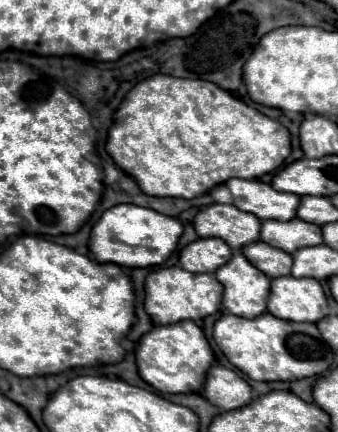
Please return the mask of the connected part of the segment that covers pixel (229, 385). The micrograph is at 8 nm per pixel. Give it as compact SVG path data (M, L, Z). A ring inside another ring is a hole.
M214 363L206 375L204 397L224 411L240 409L240 405L252 401L252 387L236 371Z

